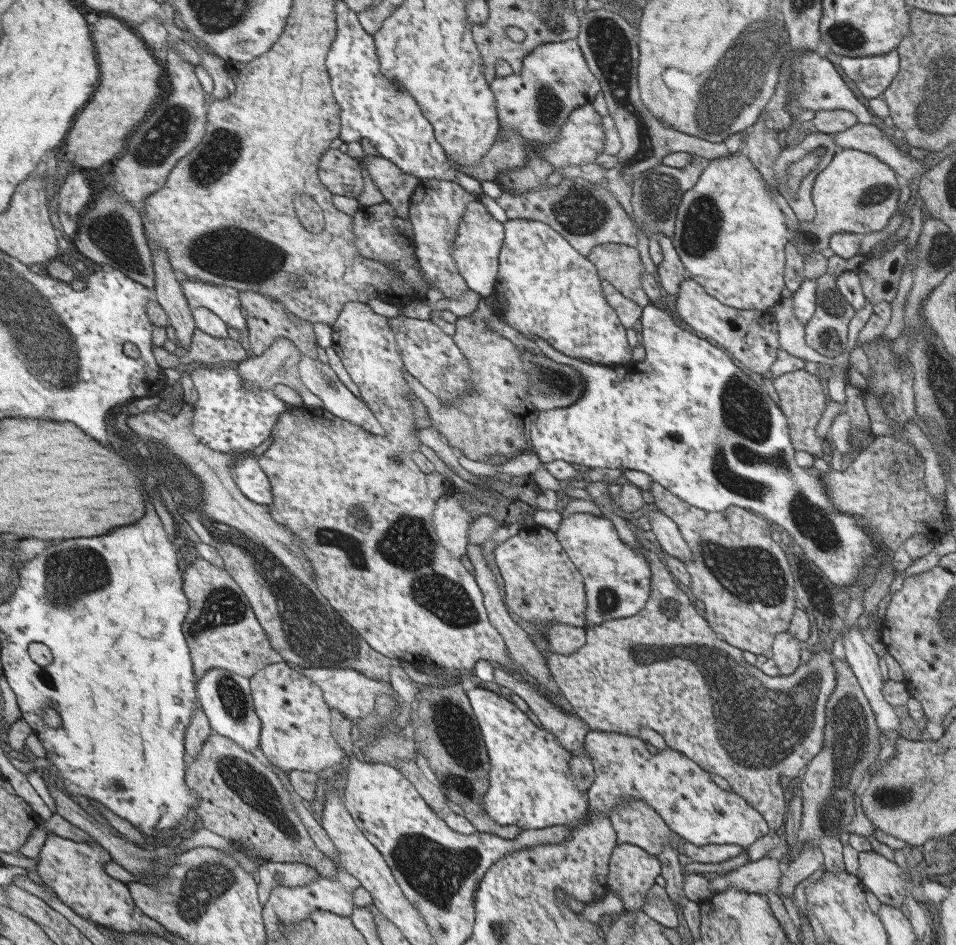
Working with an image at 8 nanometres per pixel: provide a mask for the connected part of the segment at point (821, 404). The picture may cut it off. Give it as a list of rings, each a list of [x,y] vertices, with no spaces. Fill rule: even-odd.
[[[799,369],[772,379],[772,385],[779,398],[782,412],[787,412],[786,419],[791,420],[791,436],[795,436],[795,448],[811,455],[818,453],[823,457],[823,452],[827,452],[827,448],[832,448],[832,440],[829,440],[827,435],[823,436],[823,432],[819,432],[819,424],[823,424],[823,412],[831,408],[827,384],[823,384],[823,380],[804,369]]]

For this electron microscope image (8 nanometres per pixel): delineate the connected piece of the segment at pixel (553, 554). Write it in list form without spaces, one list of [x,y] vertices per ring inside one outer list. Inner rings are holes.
[[[524,525],[513,536],[493,549],[493,557],[499,574],[503,577],[503,604],[506,604],[507,610],[520,620],[537,650],[543,650],[547,646],[545,630],[549,624],[567,624],[575,627],[586,625],[588,602],[583,576],[566,555],[554,532],[539,525],[531,527]]]

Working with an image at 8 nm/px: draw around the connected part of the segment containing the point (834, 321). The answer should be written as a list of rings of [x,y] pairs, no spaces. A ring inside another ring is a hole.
[[[833,254],[827,258],[827,272],[814,280],[816,309],[812,317],[804,324],[804,341],[809,348],[820,355],[835,357],[847,350],[847,323],[851,320],[854,310],[836,288],[836,277],[846,270],[856,271],[864,257],[861,254],[855,254],[855,256],[845,259]]]

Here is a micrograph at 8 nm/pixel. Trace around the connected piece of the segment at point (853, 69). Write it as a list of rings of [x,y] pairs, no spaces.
[[[896,50],[877,56],[840,57],[843,73],[865,99],[880,97],[891,78],[897,75],[898,54]]]

